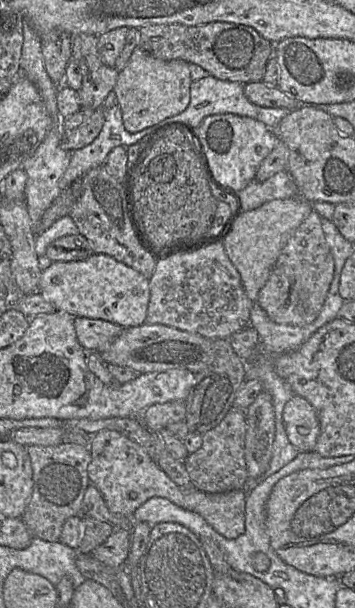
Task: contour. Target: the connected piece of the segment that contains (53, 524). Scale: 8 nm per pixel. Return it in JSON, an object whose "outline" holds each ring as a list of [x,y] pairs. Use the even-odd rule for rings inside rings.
{"outline":[[[74,443],[29,446],[27,451],[33,470],[33,489],[21,519],[33,537],[47,542],[59,542],[66,520],[81,514],[82,501],[90,484],[90,451],[87,446]]]}

